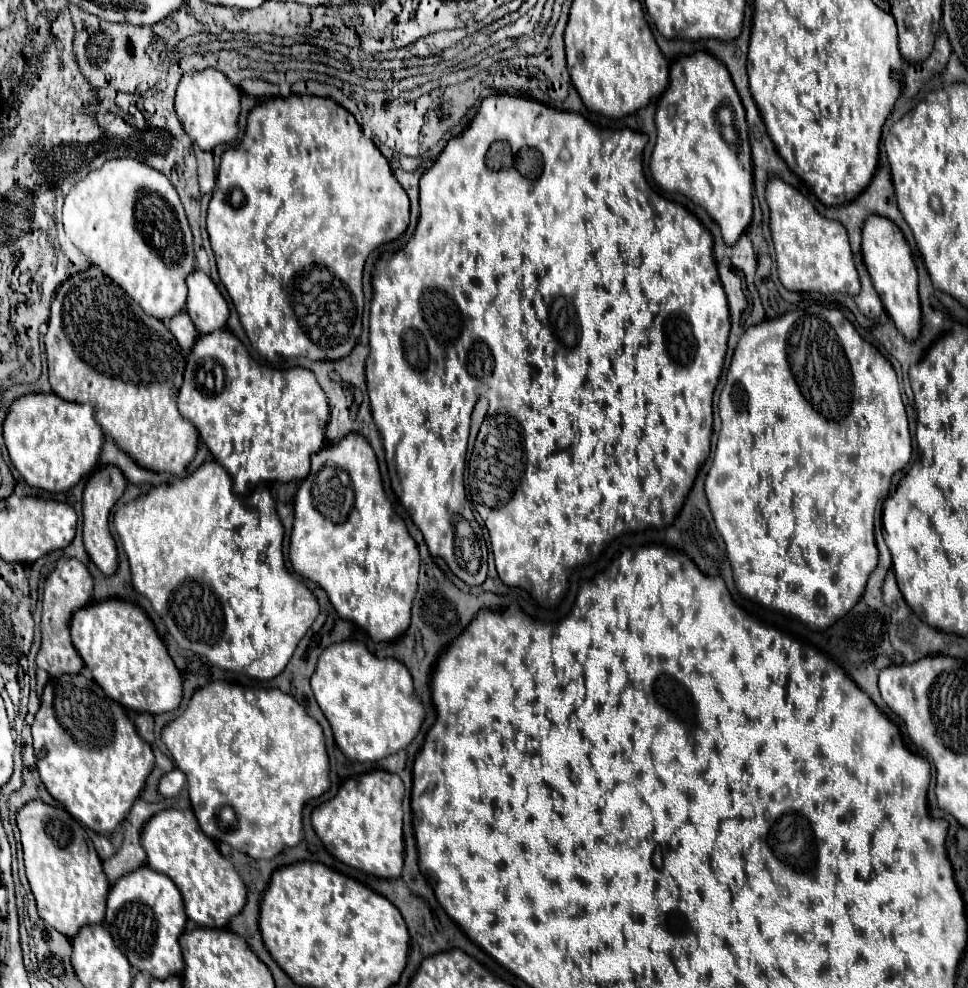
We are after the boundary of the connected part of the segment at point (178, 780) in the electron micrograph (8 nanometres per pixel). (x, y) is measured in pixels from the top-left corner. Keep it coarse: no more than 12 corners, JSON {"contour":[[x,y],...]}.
{"contour":[[177,767],[165,773],[157,791],[165,799],[179,797],[187,777]]}

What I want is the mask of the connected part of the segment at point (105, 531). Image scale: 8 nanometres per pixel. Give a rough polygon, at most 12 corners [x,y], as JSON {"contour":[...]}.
{"contour":[[97,467],[83,489],[83,543],[105,575],[117,569],[109,513],[127,479]]}

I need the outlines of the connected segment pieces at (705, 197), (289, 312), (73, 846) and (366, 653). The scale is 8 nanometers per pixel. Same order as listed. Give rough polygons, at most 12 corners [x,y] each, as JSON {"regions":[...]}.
{"regions":[[[711,53],[681,55],[651,175],[733,245],[753,215],[745,109]],[[271,97],[207,211],[251,345],[343,359],[409,197],[333,99]],[[63,807],[17,827],[39,917],[67,937],[103,923],[109,881]],[[363,641],[311,677],[353,761],[405,749],[425,717],[409,669]]]}

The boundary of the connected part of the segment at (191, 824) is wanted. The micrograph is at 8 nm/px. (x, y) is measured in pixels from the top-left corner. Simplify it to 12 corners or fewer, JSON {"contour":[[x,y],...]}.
{"contour":[[165,809],[141,833],[147,865],[201,927],[225,927],[245,885],[193,811]]}

